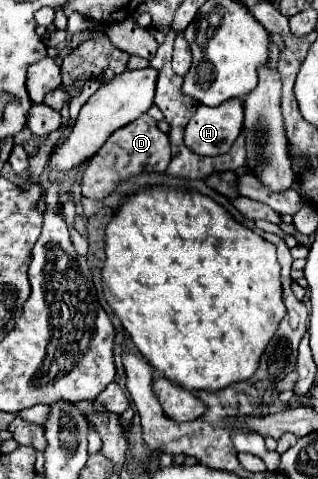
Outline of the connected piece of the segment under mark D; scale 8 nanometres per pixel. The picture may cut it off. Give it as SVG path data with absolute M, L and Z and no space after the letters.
M139 115L133 123L117 129L105 145L89 159L89 167L85 169L83 175L83 195L89 199L103 199L107 197L117 183L129 179L135 173L141 173L141 169L147 165L153 171L165 171L171 161L171 147L169 147L169 137L157 129L157 123L153 117Z

